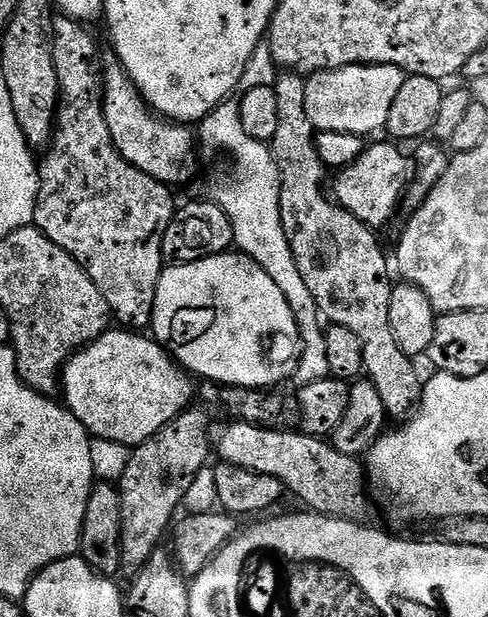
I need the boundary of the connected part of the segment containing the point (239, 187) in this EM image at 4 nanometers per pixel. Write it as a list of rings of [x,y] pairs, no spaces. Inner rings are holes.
[[[232,96],[217,106],[203,119],[198,134],[199,145],[214,154],[232,157],[236,172],[224,172],[208,184],[209,201],[214,202],[228,216],[233,226],[235,247],[264,268],[268,276],[284,294],[288,306],[300,328],[302,340],[301,360],[294,380],[303,386],[330,377],[328,356],[325,354],[325,327],[319,312],[319,305],[312,297],[300,268],[292,256],[291,245],[284,233],[280,215],[280,188],[282,177],[276,164],[273,149],[265,142],[253,140],[244,129],[240,119],[241,99]]]

